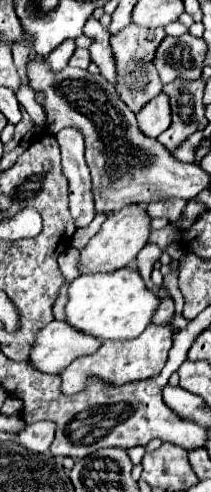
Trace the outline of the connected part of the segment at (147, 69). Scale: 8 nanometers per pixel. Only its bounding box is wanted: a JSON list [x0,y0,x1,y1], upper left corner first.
[110,22,166,112]

